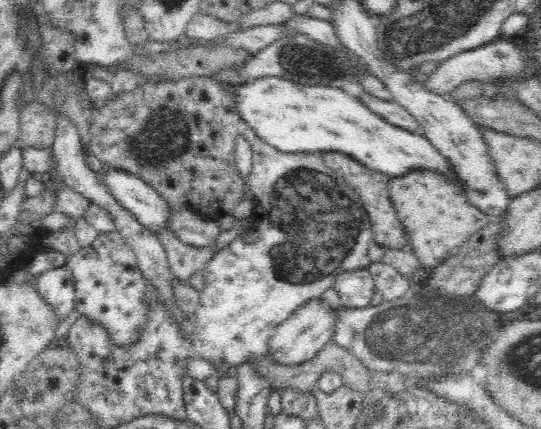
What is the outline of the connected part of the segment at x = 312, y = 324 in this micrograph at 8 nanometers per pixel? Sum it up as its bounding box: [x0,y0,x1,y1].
[268,299,336,365]

